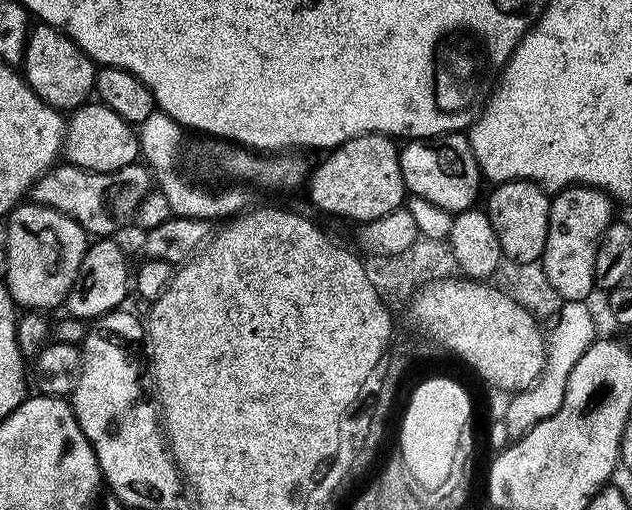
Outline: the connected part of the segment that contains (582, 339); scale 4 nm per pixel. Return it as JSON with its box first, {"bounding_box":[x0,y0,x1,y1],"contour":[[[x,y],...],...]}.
{"bounding_box":[503,301,598,438],"contour":[[[563,301],[553,323],[555,326],[546,336],[546,364],[539,381],[528,389],[515,393],[510,399],[508,412],[503,422],[512,438],[523,436],[536,423],[554,415],[563,403],[568,376],[571,375],[572,368],[576,366],[576,361],[580,360],[598,336],[594,318],[587,306],[585,301]]]}

